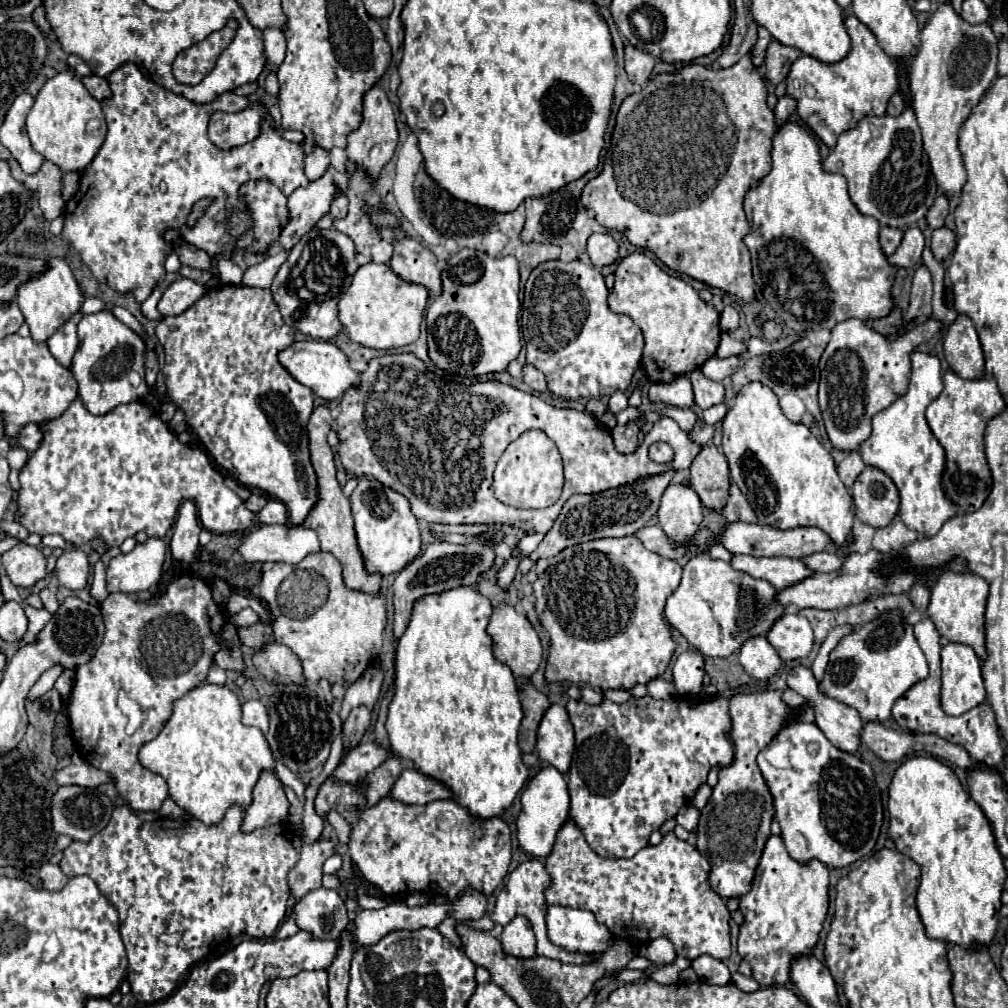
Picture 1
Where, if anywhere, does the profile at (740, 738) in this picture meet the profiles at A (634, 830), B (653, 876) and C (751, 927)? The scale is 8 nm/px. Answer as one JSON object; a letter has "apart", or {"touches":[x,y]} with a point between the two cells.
{"A":{"touches":[733,753]},"B":{"touches":[707,874]},"C":{"touches":[756,866]}}

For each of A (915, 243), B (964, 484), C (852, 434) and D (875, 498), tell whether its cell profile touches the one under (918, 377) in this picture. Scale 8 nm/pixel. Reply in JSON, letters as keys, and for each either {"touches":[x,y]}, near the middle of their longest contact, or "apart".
{"A":"apart","B":{"touches":[941,445]},"C":{"touches":[892,402]},"D":{"touches":[891,480]}}

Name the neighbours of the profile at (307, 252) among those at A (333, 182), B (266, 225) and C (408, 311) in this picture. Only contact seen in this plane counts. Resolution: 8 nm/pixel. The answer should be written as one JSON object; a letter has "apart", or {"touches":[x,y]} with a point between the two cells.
{"A":{"touches":[302,236]},"B":"apart","C":{"touches":[341,297]}}

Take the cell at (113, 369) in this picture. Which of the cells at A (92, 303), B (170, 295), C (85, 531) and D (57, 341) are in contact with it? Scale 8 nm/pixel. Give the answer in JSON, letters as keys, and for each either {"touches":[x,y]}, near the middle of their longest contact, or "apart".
{"A":{"touches":[95,312]},"B":"apart","C":{"touches":[108,410]},"D":{"touches":[78,342]}}

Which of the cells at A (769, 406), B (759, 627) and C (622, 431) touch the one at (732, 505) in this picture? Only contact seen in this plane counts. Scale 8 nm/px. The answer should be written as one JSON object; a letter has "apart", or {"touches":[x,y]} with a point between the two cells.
{"A":{"touches":[746,499]},"B":"apart","C":"apart"}

